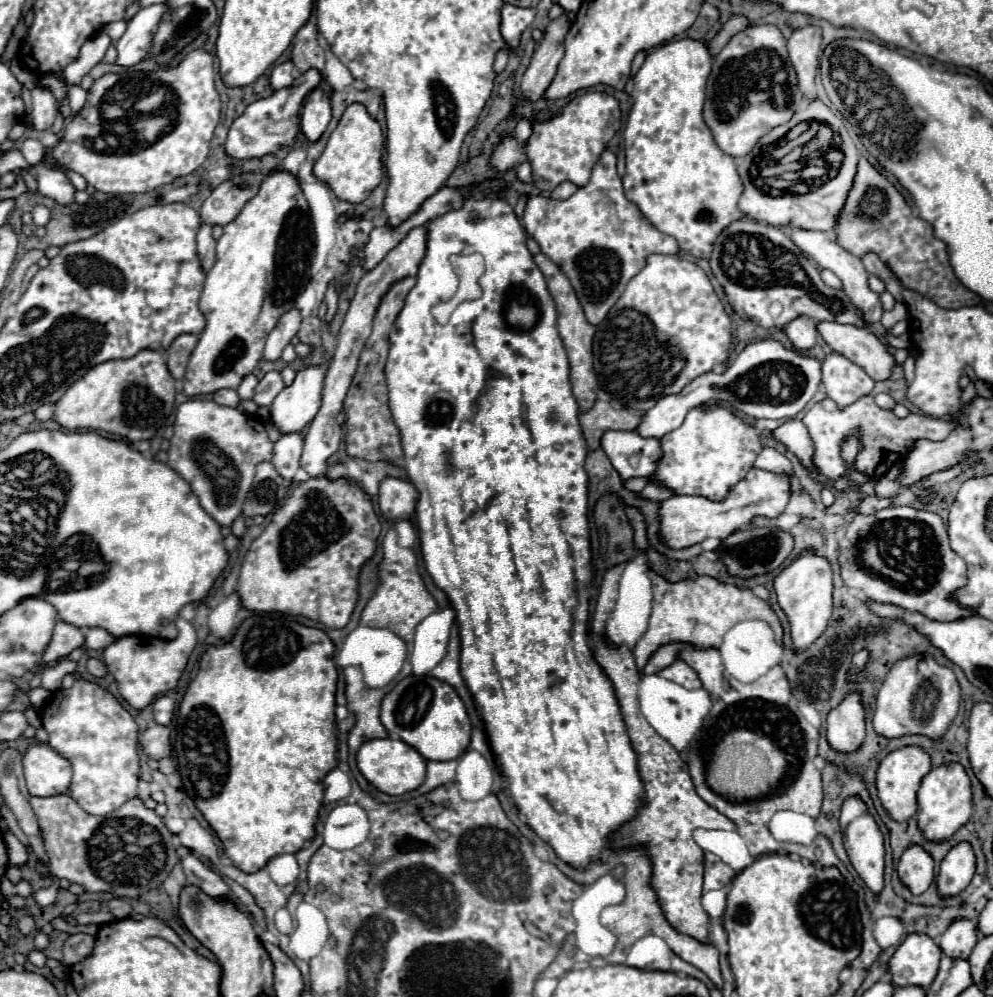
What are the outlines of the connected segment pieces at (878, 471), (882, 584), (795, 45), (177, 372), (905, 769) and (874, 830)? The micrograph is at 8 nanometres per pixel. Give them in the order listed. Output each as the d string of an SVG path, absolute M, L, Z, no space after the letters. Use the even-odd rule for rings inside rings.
M863 396L859 400L855 400L853 404L849 404L847 408L837 408L837 404L831 398L825 398L821 402L817 402L805 416L803 416L803 424L809 430L809 436L813 440L813 464L819 468L821 474L825 474L827 478L839 478L843 476L849 468L859 470L861 474L869 476L869 478L881 478L887 474L887 470L903 460L903 456L907 456L915 442L921 438L927 440L945 440L953 428L957 426L959 414L955 414L951 420L941 420L941 418L927 418L921 414L909 414L907 418L897 418L893 414L893 410L883 410L875 404L873 396ZM857 436L861 448L855 456L853 464L847 464L841 458L841 444L851 438Z
M885 508L869 516L853 516L851 524L845 528L845 534L839 540L839 566L841 578L847 586L863 592L867 598L875 602L893 602L905 610L917 610L927 618L949 622L949 618L961 618L961 614L975 614L973 610L965 610L957 606L949 596L953 590L965 586L967 582L967 566L965 560L953 554L949 546L947 528L941 516L929 510L917 508Z
M819 26L797 28L787 40L787 52L797 70L803 94L815 98L815 72L819 68L821 54L821 30Z
M183 334L169 346L169 350L167 350L167 370L173 378L177 378L177 380L183 378L189 356L191 356L195 344L197 344L195 334Z
M907 746L901 750L895 750L887 754L877 770L877 796L883 804L883 808L889 812L889 816L895 822L905 822L917 814L917 790L921 780L931 772L931 760L929 754L925 754L921 748Z
M857 796L845 800L845 804L841 808L839 824L841 824L841 832L843 832L845 850L847 850L847 856L853 864L853 868L857 870L857 874L861 876L865 886L877 896L883 890L883 868L885 868L885 846L883 846L883 834L879 832L879 826L875 824L873 816L867 812L865 804Z

